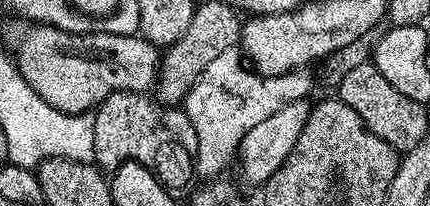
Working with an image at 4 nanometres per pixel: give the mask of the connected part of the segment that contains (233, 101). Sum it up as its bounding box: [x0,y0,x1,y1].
[183,47,313,180]

